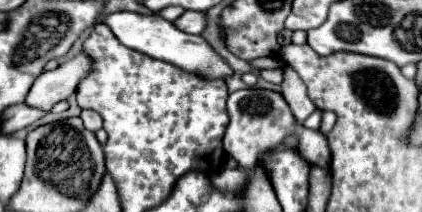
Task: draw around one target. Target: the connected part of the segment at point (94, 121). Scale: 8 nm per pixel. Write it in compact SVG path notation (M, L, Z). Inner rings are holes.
M83 110L81 118L83 118L83 124L87 126L87 130L91 130L91 132L97 132L103 126L103 118L95 110Z

